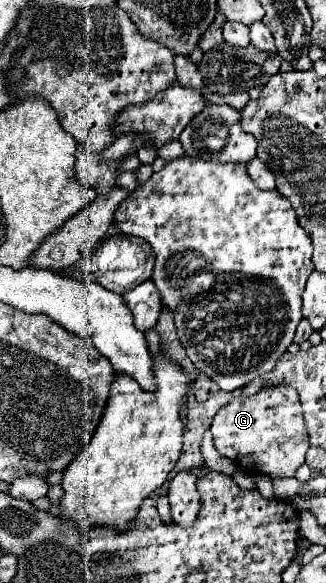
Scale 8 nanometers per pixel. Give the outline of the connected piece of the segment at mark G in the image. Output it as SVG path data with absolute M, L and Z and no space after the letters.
M292 386L262 388L254 396L238 396L222 406L210 426L216 450L248 472L266 472L270 478L294 478L310 448L298 392Z

